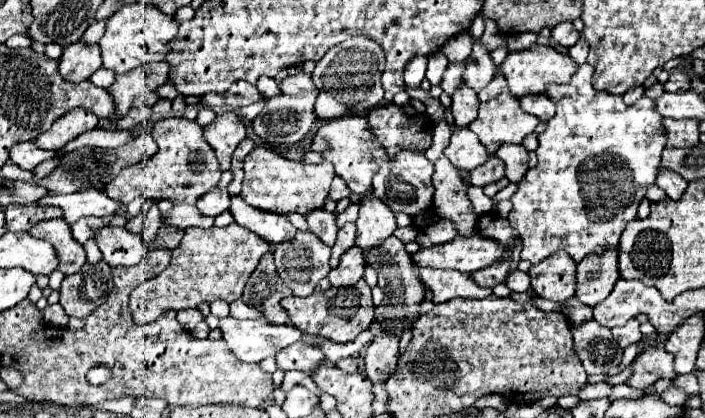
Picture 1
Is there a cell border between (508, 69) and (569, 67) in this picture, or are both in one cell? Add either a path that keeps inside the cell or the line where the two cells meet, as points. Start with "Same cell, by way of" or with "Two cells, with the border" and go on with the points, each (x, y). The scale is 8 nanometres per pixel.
Same cell, by way of (508, 66)

